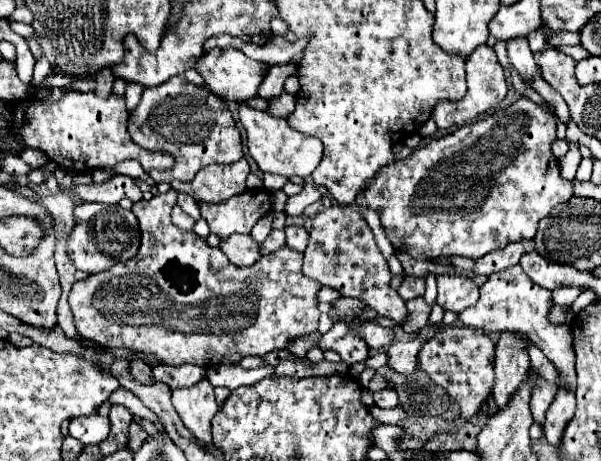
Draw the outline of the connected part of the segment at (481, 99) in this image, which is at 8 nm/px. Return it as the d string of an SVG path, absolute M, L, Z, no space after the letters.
M489 45L477 47L467 59L465 59L465 71L467 71L467 95L461 101L441 101L433 109L433 121L437 123L437 129L449 129L449 127L459 127L469 121L473 121L477 115L485 113L487 109L495 107L499 101L505 99L507 95L507 81L501 63L497 61L495 51Z

